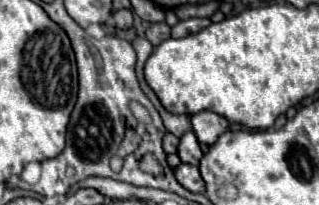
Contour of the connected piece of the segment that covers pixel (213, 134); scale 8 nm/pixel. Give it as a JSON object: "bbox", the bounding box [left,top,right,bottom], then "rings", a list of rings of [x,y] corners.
{"bbox":[191,111,229,145],"rings":[[[201,111],[191,119],[193,119],[193,131],[197,139],[205,145],[213,145],[219,139],[219,135],[229,129],[229,121],[213,111]]]}

